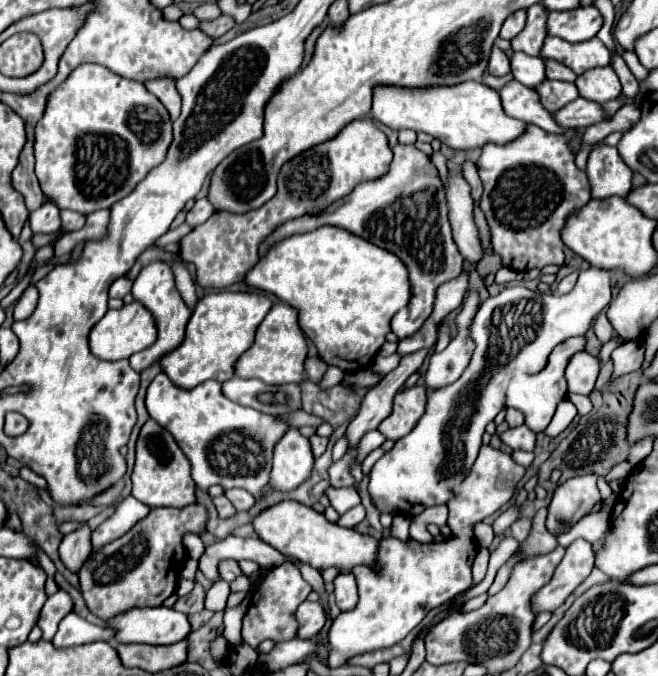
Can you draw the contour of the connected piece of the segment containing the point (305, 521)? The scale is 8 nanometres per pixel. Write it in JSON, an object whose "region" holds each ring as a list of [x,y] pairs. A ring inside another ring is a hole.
{"region":[[[289,499],[267,507],[253,519],[251,525],[261,541],[269,543],[283,555],[291,555],[303,563],[309,563],[315,569],[327,569],[333,565],[339,571],[351,571],[355,565],[371,565],[377,559],[377,539],[361,535],[355,529],[329,523],[323,513],[317,513],[313,507],[307,507],[299,501]]]}

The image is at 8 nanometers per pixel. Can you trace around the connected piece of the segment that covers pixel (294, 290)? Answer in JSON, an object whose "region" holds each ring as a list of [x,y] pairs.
{"region":[[[329,225],[277,241],[245,273],[243,281],[295,307],[301,329],[315,343],[319,357],[347,373],[369,365],[391,331],[391,317],[411,297],[407,269],[399,257]]]}

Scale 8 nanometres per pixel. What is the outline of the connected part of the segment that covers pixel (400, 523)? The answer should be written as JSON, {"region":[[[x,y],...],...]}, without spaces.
{"region":[[[395,514],[391,525],[391,536],[403,541],[409,539],[411,518],[404,514]]]}

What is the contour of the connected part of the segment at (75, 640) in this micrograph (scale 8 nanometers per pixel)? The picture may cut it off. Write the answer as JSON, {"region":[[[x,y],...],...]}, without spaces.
{"region":[[[69,613],[61,623],[59,631],[53,639],[57,647],[69,647],[69,645],[79,645],[79,643],[93,643],[93,641],[109,641],[113,637],[113,631],[91,625],[89,621],[81,619],[77,613]]]}

